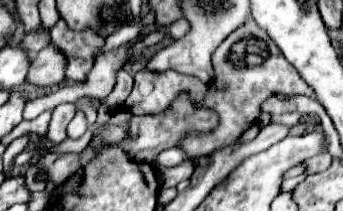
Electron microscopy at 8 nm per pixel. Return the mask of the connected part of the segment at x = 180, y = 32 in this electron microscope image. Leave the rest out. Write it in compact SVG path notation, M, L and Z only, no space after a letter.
M182 18L182 20L176 20L174 24L170 24L166 30L168 30L168 34L170 34L172 38L182 38L182 36L188 32L188 28L190 28L190 24Z

